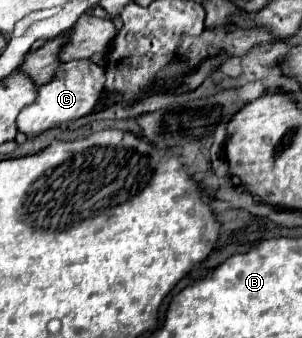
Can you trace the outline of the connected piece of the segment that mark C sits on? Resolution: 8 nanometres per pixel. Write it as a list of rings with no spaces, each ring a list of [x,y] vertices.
[[[90,60],[64,62],[64,68],[60,68],[60,72],[56,72],[56,80],[52,80],[52,84],[40,86],[40,92],[38,92],[34,104],[30,104],[28,108],[24,108],[20,112],[18,130],[28,136],[36,136],[54,126],[62,126],[62,124],[80,120],[92,112],[92,108],[96,106],[96,102],[100,98],[102,88],[104,88],[104,68],[102,66],[98,66]]]

